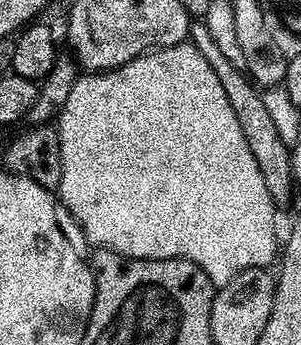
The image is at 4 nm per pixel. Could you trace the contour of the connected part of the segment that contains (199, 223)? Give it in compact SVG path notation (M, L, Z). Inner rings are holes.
M165 46L163 50L139 54L117 70L83 73L74 81L72 92L68 92L68 100L56 118L56 129L62 157L62 175L56 183L56 194L65 213L67 210L78 221L91 247L114 250L126 258L186 258L195 262L215 287L228 284L232 276L248 268L269 267L269 262L273 263L279 257L280 238L274 235L276 207L268 196L268 188L264 188L264 176L260 176L256 156L252 156L252 148L248 148L248 140L244 140L244 132L240 132L236 112L232 112L232 104L228 104L228 96L224 96L224 88L220 88L220 80L216 80L212 64L208 64L194 46Z

